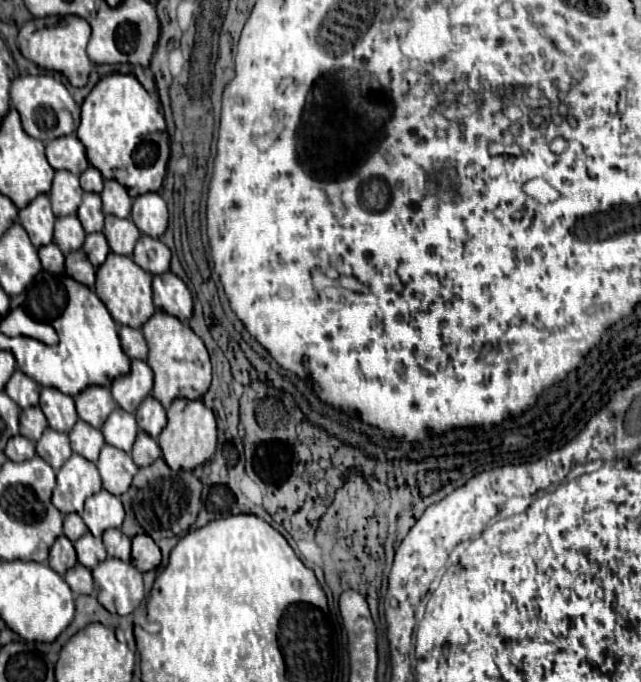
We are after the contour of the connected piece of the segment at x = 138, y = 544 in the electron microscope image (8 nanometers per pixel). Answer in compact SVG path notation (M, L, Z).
M136 535L132 539L132 565L136 565L136 569L144 573L156 569L160 561L162 561L162 553L160 547L152 541L152 537Z

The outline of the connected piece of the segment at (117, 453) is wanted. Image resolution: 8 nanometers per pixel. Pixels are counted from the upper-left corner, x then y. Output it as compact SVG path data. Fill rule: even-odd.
M104 445L96 467L102 475L102 487L116 497L120 497L122 493L128 491L132 477L138 471L132 457L128 453L124 453L122 449L116 449L112 445Z

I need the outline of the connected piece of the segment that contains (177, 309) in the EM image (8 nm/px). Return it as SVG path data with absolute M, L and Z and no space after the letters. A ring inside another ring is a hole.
M172 271L156 275L152 281L152 291L154 305L160 307L164 313L180 319L182 323L192 317L192 293L188 285Z

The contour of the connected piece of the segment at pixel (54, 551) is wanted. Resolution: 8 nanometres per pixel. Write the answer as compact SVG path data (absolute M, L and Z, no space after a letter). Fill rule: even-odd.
M60 535L58 539L56 539L56 543L52 545L52 549L50 549L50 557L48 557L48 565L56 571L56 573L60 573L60 575L64 575L70 567L74 567L78 563L78 559L76 559L76 551L74 551L74 547L72 547L72 541L66 537L66 535Z

